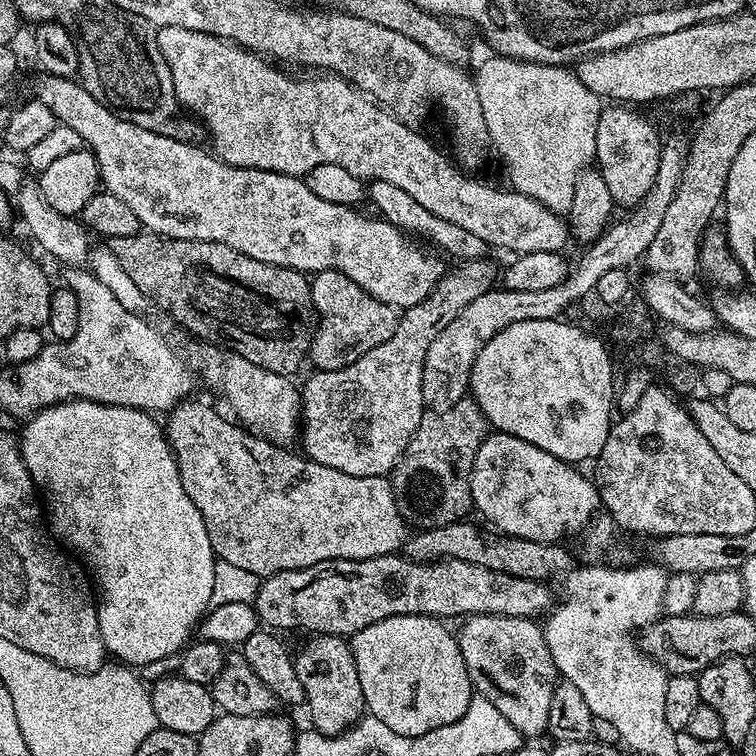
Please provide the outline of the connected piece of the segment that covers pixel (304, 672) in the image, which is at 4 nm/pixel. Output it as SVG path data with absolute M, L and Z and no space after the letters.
M313 635L304 644L304 649L295 653L296 673L298 682L302 682L302 690L306 701L306 709L312 715L311 727L317 732L327 736L337 736L348 728L354 727L360 717L365 715L364 695L362 694L362 682L358 678L358 656L355 651L348 649L349 641L342 636L318 636Z

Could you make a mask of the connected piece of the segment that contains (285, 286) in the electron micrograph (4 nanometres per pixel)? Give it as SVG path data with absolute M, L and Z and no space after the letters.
M141 230L135 236L107 237L106 246L118 258L138 290L150 298L157 309L169 312L186 331L200 342L207 342L237 352L246 362L262 366L274 374L289 378L309 359L314 331L312 286L309 277L292 268L258 262L222 242L205 240L175 240Z

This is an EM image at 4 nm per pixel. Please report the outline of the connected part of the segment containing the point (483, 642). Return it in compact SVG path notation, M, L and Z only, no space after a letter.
M478 614L467 617L458 631L460 653L472 680L472 687L479 695L494 702L495 708L518 730L521 737L540 738L548 731L550 718L550 701L554 699L554 690L558 683L558 673L554 658L550 654L550 646L546 646L544 629L535 619L514 618L502 614Z

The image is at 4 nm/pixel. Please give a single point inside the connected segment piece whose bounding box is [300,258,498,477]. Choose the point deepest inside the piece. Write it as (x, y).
(358, 418)

